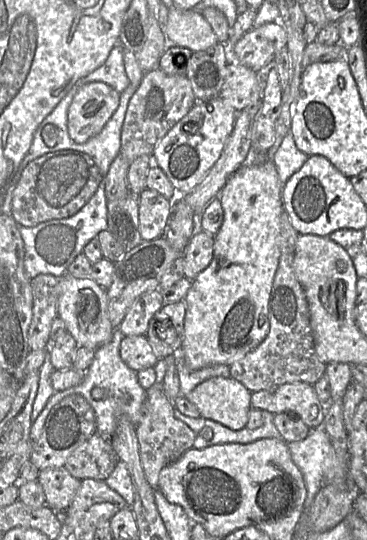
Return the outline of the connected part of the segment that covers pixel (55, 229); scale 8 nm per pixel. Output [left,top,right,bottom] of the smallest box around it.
[19,181,108,278]

